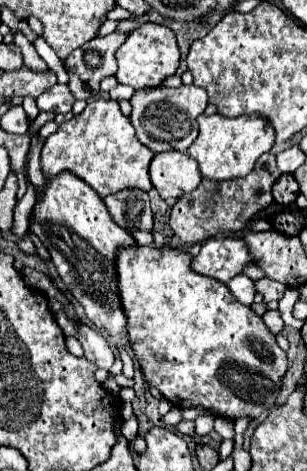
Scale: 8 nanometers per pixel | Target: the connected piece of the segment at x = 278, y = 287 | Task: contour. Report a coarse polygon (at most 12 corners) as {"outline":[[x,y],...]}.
{"outline":[[269,278],[257,280],[265,302],[281,300],[287,286]]}

